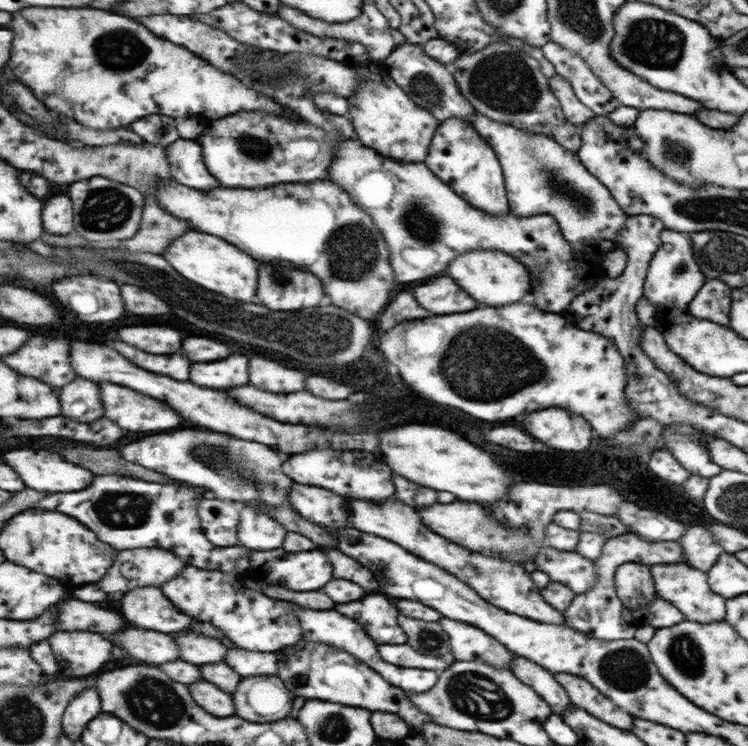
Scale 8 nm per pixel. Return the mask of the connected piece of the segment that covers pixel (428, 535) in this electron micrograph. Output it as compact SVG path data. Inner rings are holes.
M396 498L386 500L384 504L374 504L364 500L352 500L352 504L356 504L356 516L352 516L354 528L360 528L362 532L372 532L376 536L388 536L388 540L399 544L408 552L416 552L416 556L423 557L424 560L440 566L442 570L452 573L452 576L459 577L481 597L496 605L496 608L534 621L544 621L545 624L564 625L563 612L558 612L551 604L544 602L541 589L534 584L531 574L522 565L483 552L472 551L456 544L455 541L434 534L430 528L422 524L420 516L416 514L417 510L402 504Z

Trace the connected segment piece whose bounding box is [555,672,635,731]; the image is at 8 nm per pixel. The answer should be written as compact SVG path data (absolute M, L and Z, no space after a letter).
M564 672L555 674L555 676L559 684L567 690L568 696L572 696L572 700L576 700L572 704L584 708L592 716L596 716L612 726L618 726L622 730L632 730L635 718L631 714L622 712L623 709L615 701L607 697L606 694L600 693L590 681Z

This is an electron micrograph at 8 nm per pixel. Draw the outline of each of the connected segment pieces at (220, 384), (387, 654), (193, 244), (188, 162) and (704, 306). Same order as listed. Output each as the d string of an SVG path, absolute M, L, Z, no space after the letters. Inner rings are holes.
M228 356L226 360L196 364L196 372L192 372L192 382L220 390L244 386L248 384L248 358Z
M384 644L384 646L380 646L380 652L384 652L384 660L392 660L392 664L404 664L404 668L438 670L438 668L446 668L448 666L444 658L418 654L408 644Z
M200 230L188 232L182 238L174 240L172 246L164 252L164 256L180 273L184 272L188 280L198 282L208 290L214 290L240 302L258 302L258 262L220 236Z
M181 139L168 148L175 180L204 192L223 187L220 179L208 169L203 145L198 140Z
M707 279L690 304L688 313L728 327L731 323L730 292L732 288L724 281Z

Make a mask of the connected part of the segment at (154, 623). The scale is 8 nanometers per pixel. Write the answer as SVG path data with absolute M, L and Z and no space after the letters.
M136 588L136 592L130 592L120 601L119 610L129 623L134 622L131 625L166 634L182 633L198 622L192 616L182 614L162 588Z

